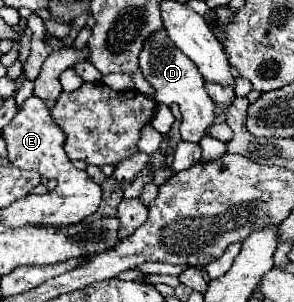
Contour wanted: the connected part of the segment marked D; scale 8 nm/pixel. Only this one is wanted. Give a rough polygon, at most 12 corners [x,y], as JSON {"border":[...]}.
{"border":[[168,33],[144,41],[140,71],[156,101],[180,107],[182,141],[214,121],[204,79]]}

